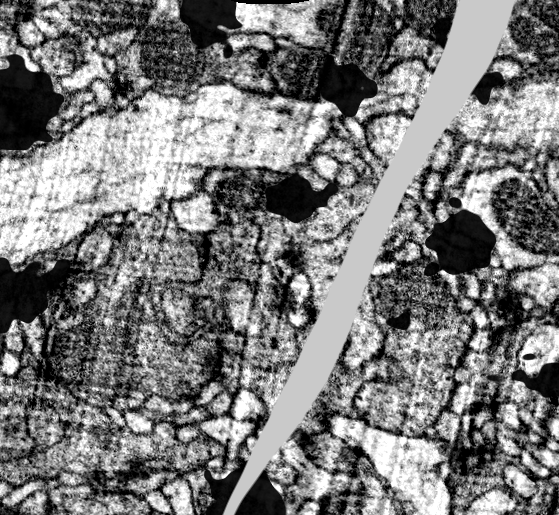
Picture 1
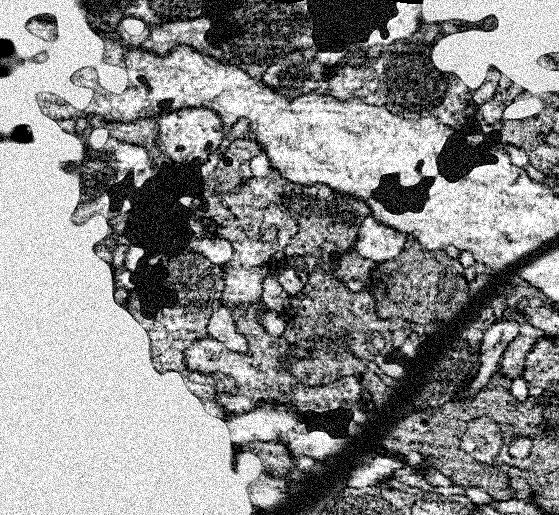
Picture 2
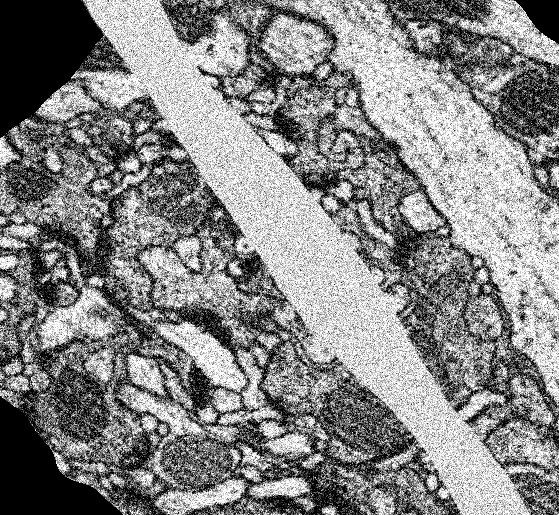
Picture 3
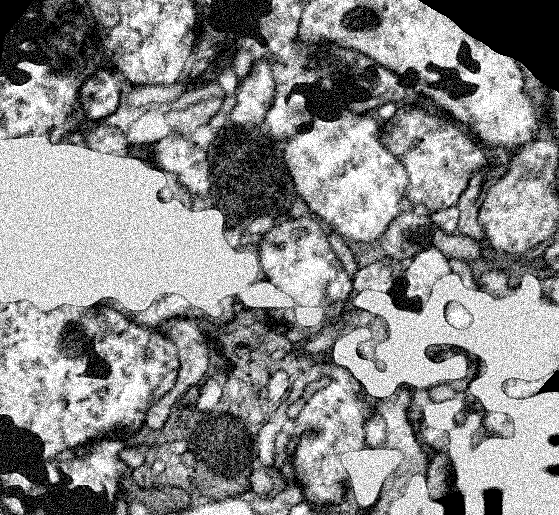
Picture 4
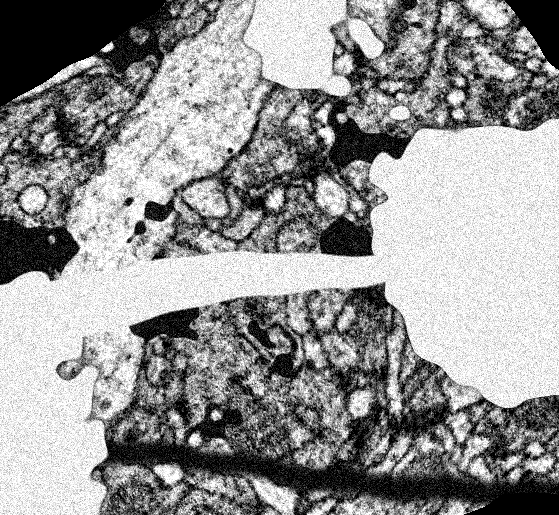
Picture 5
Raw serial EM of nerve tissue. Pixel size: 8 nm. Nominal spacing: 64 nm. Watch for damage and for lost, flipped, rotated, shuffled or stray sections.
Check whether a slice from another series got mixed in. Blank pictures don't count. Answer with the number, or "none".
4

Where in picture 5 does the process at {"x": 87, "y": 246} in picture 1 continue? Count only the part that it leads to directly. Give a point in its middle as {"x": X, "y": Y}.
{"x": 160, "y": 370}

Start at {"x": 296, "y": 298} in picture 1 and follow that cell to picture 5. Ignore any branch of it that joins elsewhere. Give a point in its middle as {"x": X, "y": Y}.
{"x": 331, "y": 198}

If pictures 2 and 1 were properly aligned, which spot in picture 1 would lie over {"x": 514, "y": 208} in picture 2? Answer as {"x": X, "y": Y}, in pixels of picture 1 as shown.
{"x": 76, "y": 172}

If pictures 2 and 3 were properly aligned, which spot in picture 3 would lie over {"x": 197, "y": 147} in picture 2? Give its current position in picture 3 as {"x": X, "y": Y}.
{"x": 306, "y": 53}

